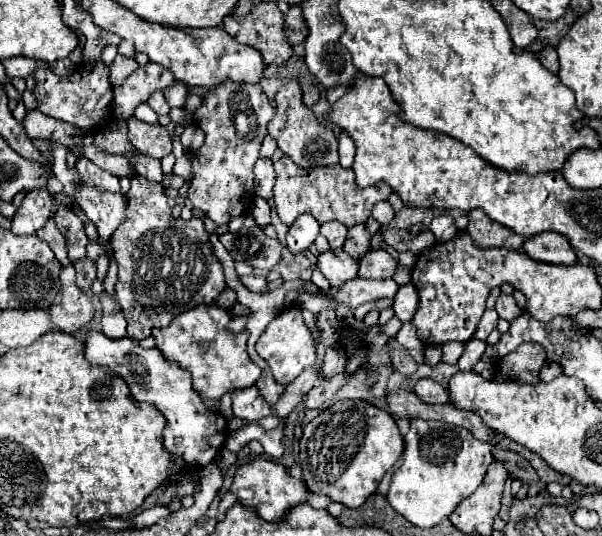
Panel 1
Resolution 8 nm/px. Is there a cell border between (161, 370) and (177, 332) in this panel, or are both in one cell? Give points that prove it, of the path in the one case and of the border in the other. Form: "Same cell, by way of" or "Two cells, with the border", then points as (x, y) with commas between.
Two cells, with the border (156, 347), (168, 362), (178, 363), (178, 366), (186, 369), (191, 374), (193, 387), (202, 397)

